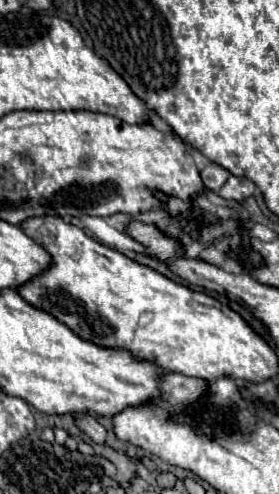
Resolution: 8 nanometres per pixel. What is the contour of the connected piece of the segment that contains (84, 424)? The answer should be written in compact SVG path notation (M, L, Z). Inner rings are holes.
M83 416L83 418L77 418L75 420L77 422L77 426L95 442L95 444L105 444L105 440L107 440L107 430L93 418L93 416Z

